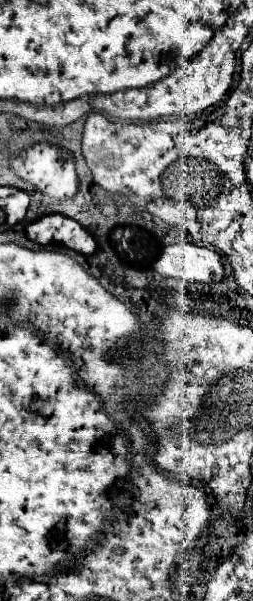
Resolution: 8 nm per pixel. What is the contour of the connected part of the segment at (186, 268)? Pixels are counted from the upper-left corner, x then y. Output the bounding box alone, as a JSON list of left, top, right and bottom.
[151,242,223,282]

